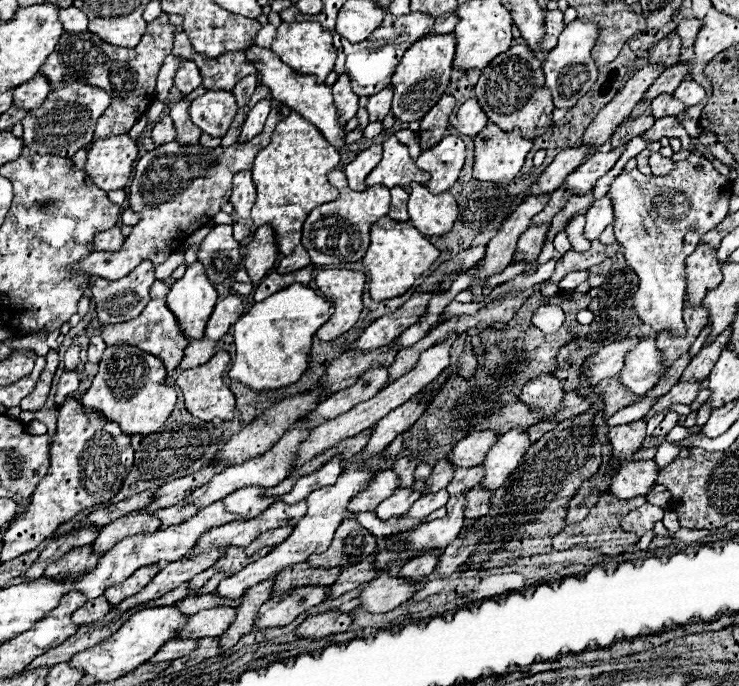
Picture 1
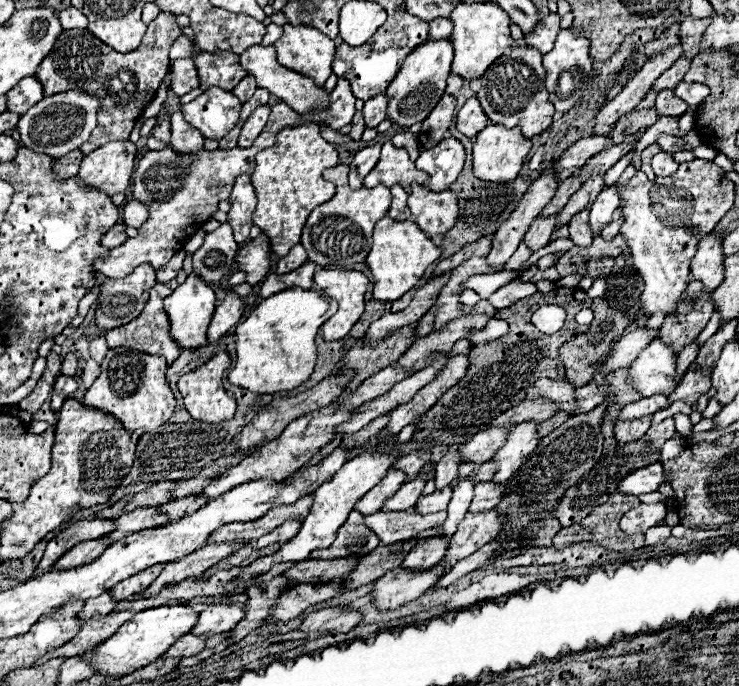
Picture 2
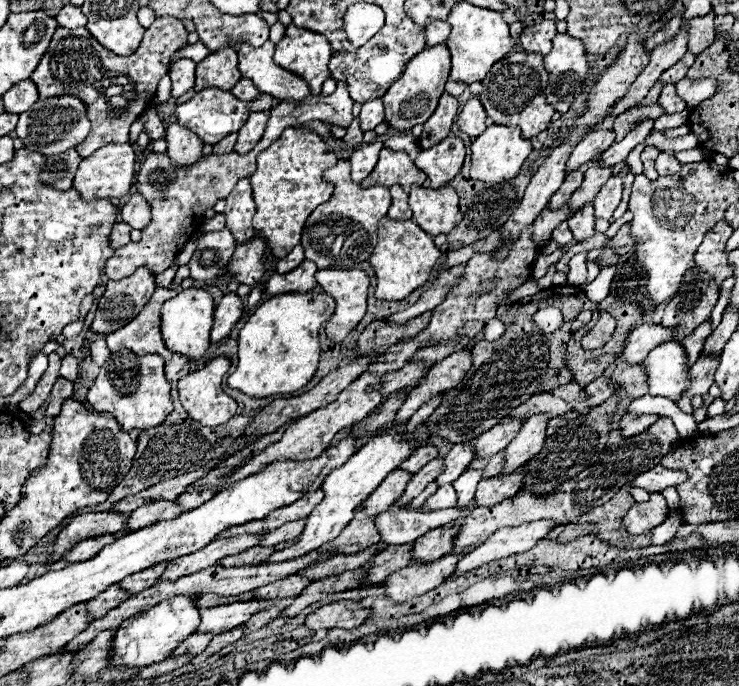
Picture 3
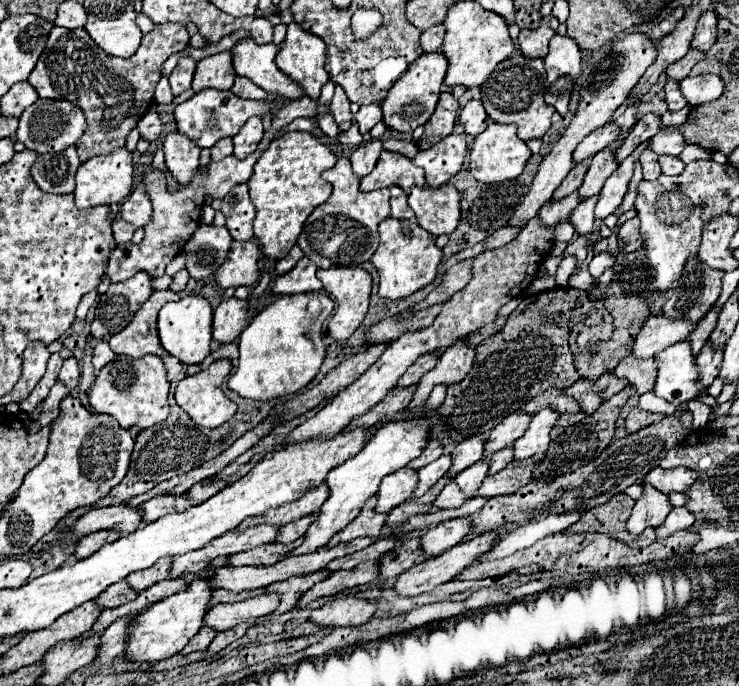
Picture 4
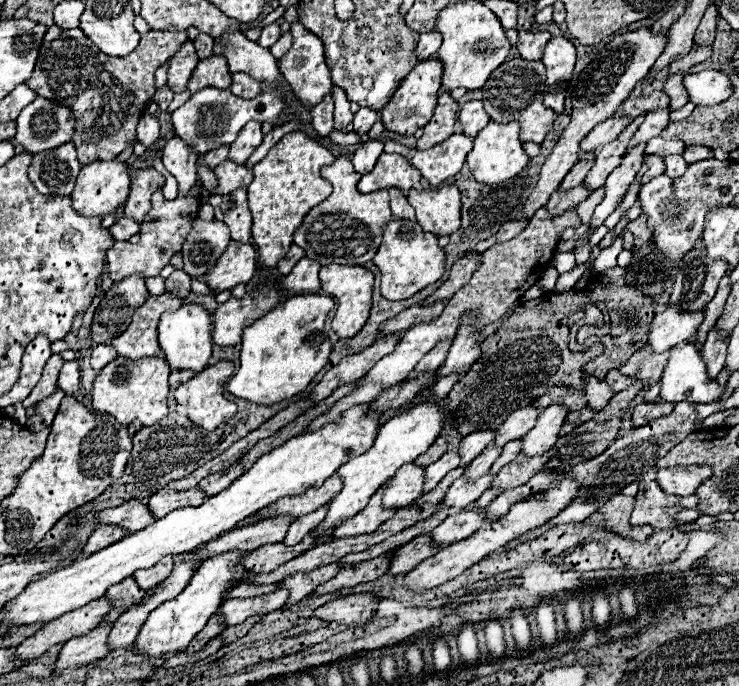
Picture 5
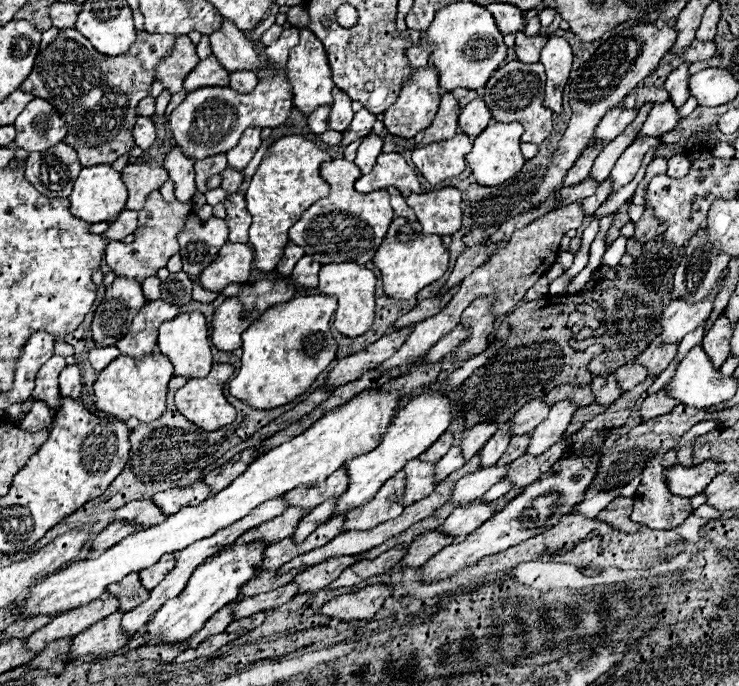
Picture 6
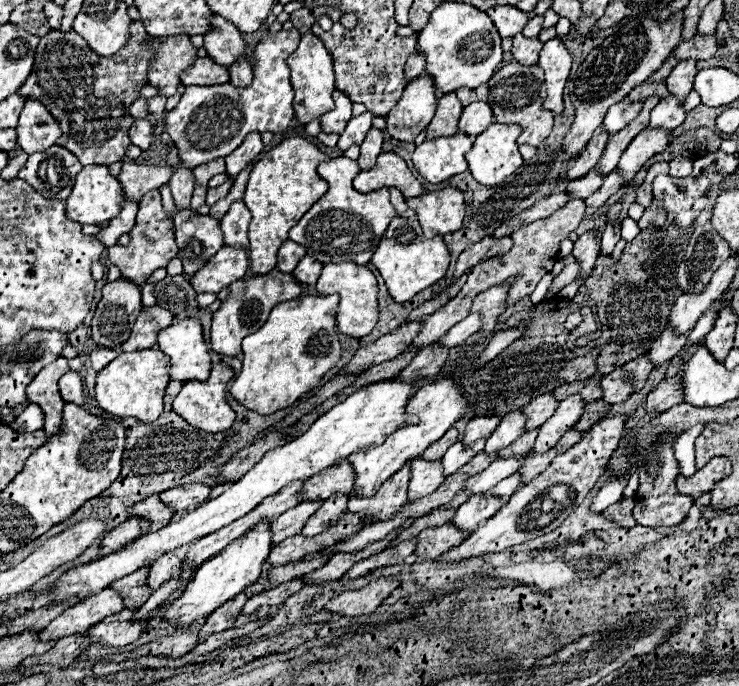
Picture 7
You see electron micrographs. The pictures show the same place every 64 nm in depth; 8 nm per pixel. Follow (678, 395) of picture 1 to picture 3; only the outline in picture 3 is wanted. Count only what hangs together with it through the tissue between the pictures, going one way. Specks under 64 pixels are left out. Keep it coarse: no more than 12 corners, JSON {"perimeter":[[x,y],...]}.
{"perimeter":[[700,356],[690,366],[684,398],[704,396],[714,384],[718,358]]}

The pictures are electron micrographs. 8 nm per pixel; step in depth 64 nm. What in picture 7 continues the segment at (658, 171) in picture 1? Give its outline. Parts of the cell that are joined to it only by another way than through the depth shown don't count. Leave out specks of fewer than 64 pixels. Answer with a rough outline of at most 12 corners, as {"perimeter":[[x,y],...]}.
{"perimeter":[[670,160],[670,176],[684,178],[692,174],[692,160]]}

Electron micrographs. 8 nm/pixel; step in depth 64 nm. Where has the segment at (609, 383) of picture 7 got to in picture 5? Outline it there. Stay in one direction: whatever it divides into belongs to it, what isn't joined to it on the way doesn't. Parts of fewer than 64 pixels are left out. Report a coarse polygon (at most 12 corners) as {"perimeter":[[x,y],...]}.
{"perimeter":[[585,378],[584,398],[592,410],[610,402],[612,390],[606,382]]}

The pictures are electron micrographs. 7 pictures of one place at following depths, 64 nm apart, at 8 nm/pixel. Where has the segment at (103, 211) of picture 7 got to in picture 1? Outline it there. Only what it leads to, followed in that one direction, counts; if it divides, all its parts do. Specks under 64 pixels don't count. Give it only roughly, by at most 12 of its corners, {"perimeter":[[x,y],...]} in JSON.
{"perimeter":[[100,138],[84,170],[102,190],[130,180],[136,140]]}

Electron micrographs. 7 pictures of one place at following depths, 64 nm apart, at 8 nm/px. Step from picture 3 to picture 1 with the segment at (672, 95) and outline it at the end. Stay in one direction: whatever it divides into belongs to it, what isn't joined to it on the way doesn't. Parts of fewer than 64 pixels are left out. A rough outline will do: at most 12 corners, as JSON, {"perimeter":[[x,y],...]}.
{"perimeter":[[660,94],[652,100],[652,116],[676,116],[686,106],[678,104],[674,96]]}

